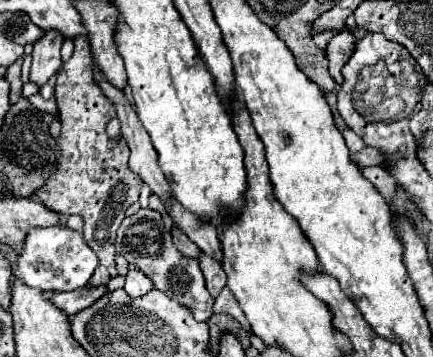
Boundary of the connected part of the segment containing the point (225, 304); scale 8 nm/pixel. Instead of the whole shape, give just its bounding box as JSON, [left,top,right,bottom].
[214,288,250,329]

